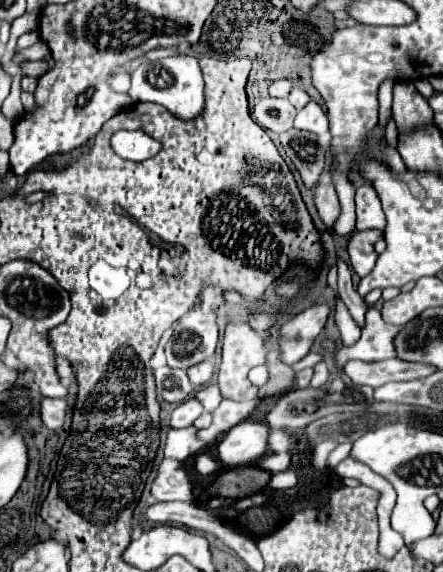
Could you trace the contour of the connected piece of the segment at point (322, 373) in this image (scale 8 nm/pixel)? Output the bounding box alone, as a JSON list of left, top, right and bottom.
[310,362,330,388]

